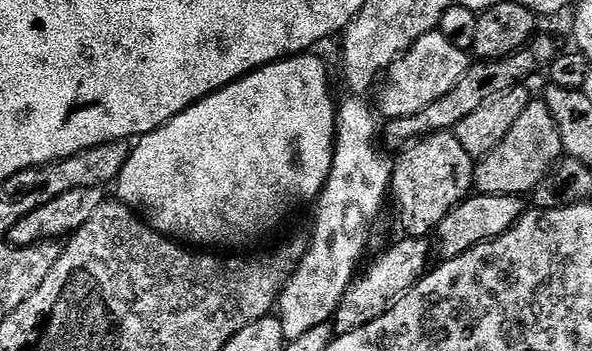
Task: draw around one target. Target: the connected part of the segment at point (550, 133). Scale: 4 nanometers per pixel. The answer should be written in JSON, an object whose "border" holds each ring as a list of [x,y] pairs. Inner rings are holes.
{"border":[[[532,101],[528,109],[520,113],[516,125],[512,125],[508,137],[504,137],[504,141],[500,141],[492,153],[475,162],[474,191],[492,197],[529,196],[563,155],[560,129],[548,111],[548,105],[545,101]]]}

